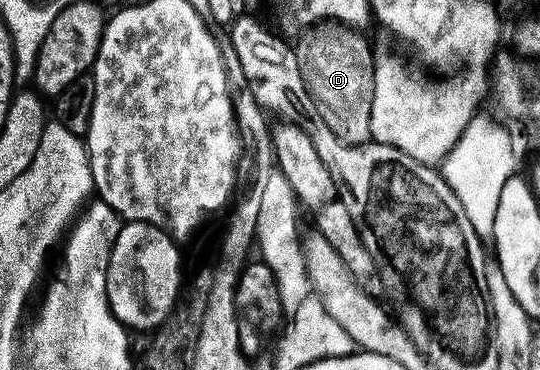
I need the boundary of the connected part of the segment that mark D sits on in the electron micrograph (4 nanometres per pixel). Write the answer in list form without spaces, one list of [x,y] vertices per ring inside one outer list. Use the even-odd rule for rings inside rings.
[[[327,20],[307,28],[297,37],[293,47],[307,96],[314,103],[322,122],[333,131],[336,138],[348,145],[365,144],[371,139],[370,106],[373,104],[376,56],[364,37],[361,31]]]

